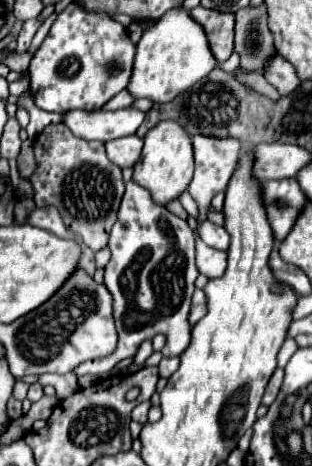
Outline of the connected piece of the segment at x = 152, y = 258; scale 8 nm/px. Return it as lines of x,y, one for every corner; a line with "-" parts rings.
129,181
123,201
121,201
121,207
119,207
119,213
117,213
117,221
111,229
109,249
111,249
111,261
105,267
105,285
113,295
113,317
115,317
115,325
117,325
117,333
119,333
119,343
111,357
103,357
97,361
85,361
77,369
73,369
73,373
77,377
111,373
115,363
119,363
121,359
133,357
137,353
139,345
145,339
153,339
157,333
165,335
165,339
167,339
167,343
161,351
163,357
177,357
189,345
191,325
187,321
187,315
189,315
195,279
199,275
197,267
195,267
195,241
193,241
193,231
191,231
189,223
185,219
173,215
167,207
155,203
151,193
145,187
137,185
135,181

